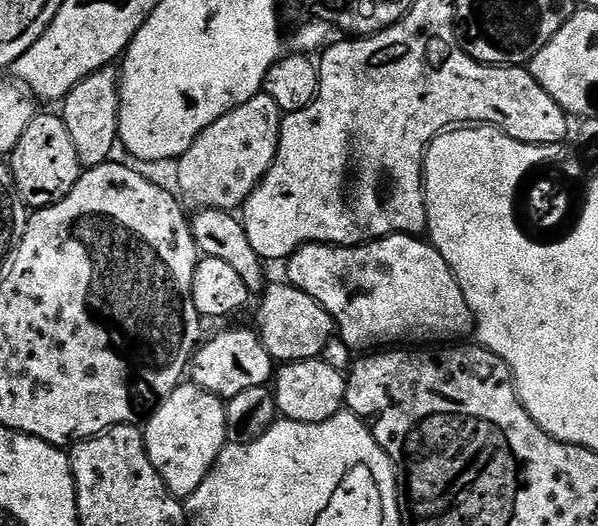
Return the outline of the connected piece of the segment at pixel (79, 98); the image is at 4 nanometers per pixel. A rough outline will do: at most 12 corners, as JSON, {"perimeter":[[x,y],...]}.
{"perimeter":[[117,67],[88,74],[60,115],[83,169],[118,143]]}

